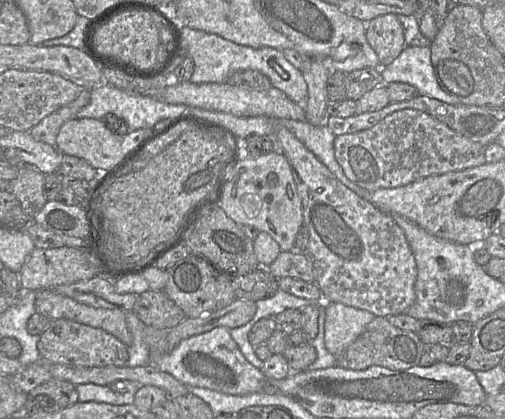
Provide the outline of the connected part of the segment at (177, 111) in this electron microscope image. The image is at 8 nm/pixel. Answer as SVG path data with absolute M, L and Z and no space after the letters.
M97 85L91 88L90 91L90 102L77 114L77 117L102 120L105 115L111 113L124 120L129 131L138 129L160 130L167 125L184 119L182 117L190 113L188 109L193 108L182 104L163 103L149 96L141 96L119 90L111 85Z

